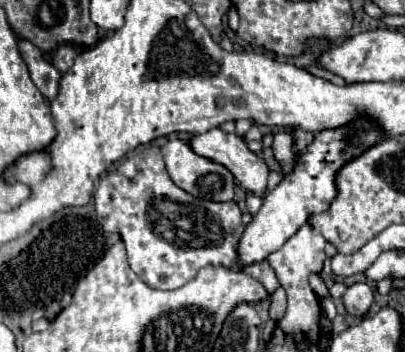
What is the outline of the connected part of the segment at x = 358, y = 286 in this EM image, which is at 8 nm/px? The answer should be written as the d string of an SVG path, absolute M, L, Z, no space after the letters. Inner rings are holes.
M353 283L347 287L347 291L343 295L343 303L345 303L345 309L353 317L361 317L369 311L369 307L373 303L373 291L367 283Z

